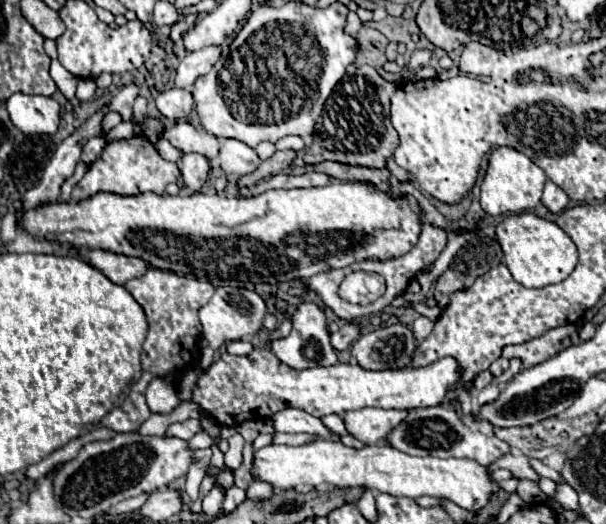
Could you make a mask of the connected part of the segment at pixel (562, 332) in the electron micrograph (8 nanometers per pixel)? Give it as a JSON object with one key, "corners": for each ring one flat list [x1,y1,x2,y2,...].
{"corners":[[561,325,527,343,521,343,515,347,505,347,503,357,507,357,507,359,517,357,517,359,521,359,521,369,529,369,533,365,539,365,539,363,555,357,563,347,563,339,571,337,575,333,577,333,575,325]]}

